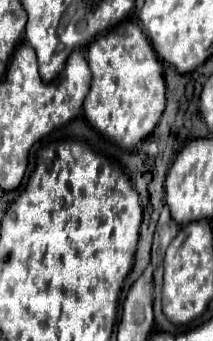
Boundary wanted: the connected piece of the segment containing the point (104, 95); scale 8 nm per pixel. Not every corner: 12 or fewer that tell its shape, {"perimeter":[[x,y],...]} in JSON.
{"perimeter":[[136,21],[88,47],[92,129],[132,151],[166,107],[164,69]]}

